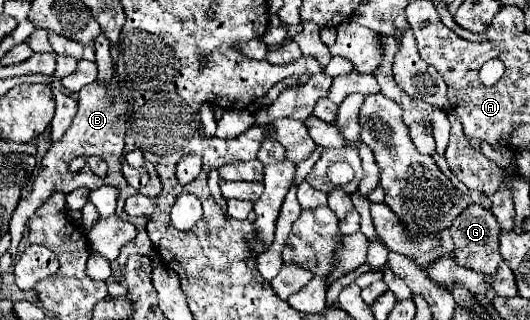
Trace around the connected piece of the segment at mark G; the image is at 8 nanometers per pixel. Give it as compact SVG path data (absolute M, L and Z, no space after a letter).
M471 203L453 223L451 223L451 237L453 237L453 257L463 265L465 269L483 273L485 277L493 277L497 271L497 265L501 263L499 257L499 225L489 209L483 209L481 205Z

